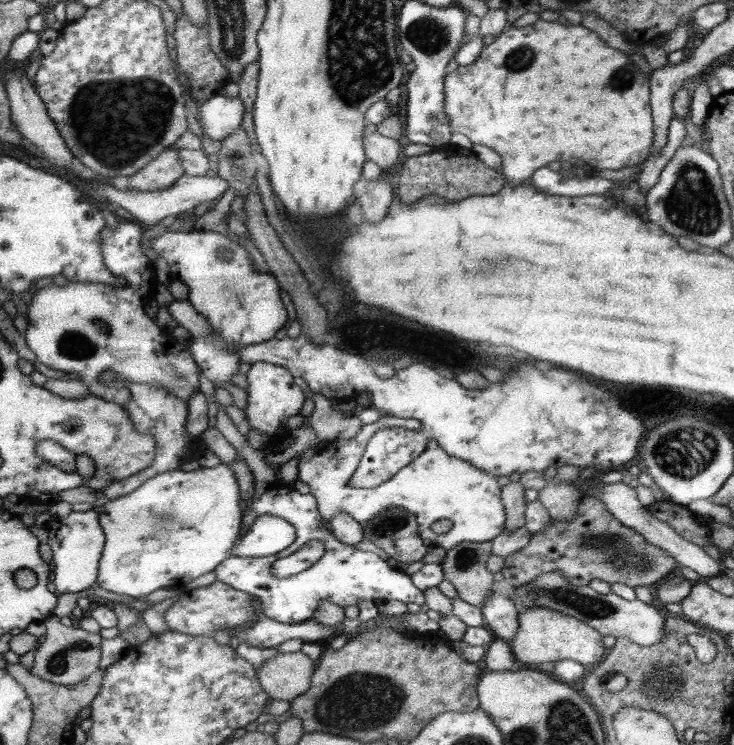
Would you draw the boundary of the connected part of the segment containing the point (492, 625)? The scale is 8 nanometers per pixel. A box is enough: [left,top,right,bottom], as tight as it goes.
[480,592,518,642]

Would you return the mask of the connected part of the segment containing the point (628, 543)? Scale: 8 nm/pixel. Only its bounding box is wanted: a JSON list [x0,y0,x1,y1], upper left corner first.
[501,495,679,588]

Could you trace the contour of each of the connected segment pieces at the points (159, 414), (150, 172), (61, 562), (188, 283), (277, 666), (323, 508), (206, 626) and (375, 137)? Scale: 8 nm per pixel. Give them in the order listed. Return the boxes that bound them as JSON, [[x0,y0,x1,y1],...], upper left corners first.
[[98,383,204,499],[128,147,183,191],[48,509,105,593],[152,230,288,344],[256,652,316,702],[298,415,506,551],[164,579,256,636],[363,131,402,170]]

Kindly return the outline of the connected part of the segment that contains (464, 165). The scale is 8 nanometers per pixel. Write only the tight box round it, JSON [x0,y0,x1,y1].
[398,145,505,204]

